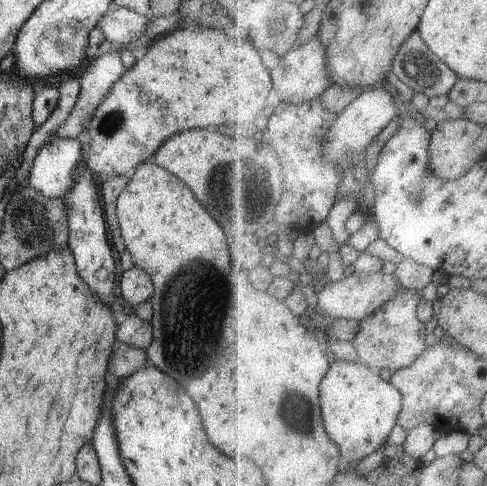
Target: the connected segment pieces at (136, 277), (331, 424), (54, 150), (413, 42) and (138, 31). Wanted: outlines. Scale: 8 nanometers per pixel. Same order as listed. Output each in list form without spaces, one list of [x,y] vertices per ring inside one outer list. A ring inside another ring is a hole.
[[[133,267],[123,272],[118,286],[120,286],[122,298],[132,307],[150,300],[153,292],[153,282],[150,275],[138,267]]]
[[[336,360],[321,384],[321,399],[326,428],[339,444],[345,464],[359,463],[384,448],[399,425],[405,396],[392,381],[384,380],[378,370],[364,362]]]
[[[54,135],[38,150],[30,170],[28,186],[46,198],[63,198],[75,183],[74,169],[82,163],[80,142]]]
[[[418,30],[402,45],[400,54],[395,60],[395,74],[414,92],[423,92],[430,98],[450,94],[461,79],[459,74],[426,42],[423,34]]]
[[[112,7],[97,24],[105,40],[114,46],[137,43],[149,26],[149,16],[138,14],[124,7]]]

